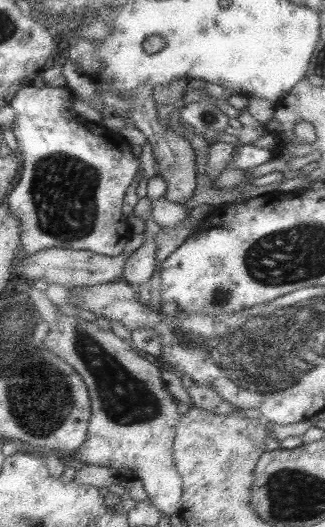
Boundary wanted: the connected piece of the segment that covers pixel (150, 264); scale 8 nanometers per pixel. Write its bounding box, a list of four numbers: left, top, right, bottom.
[120,219,160,286]

